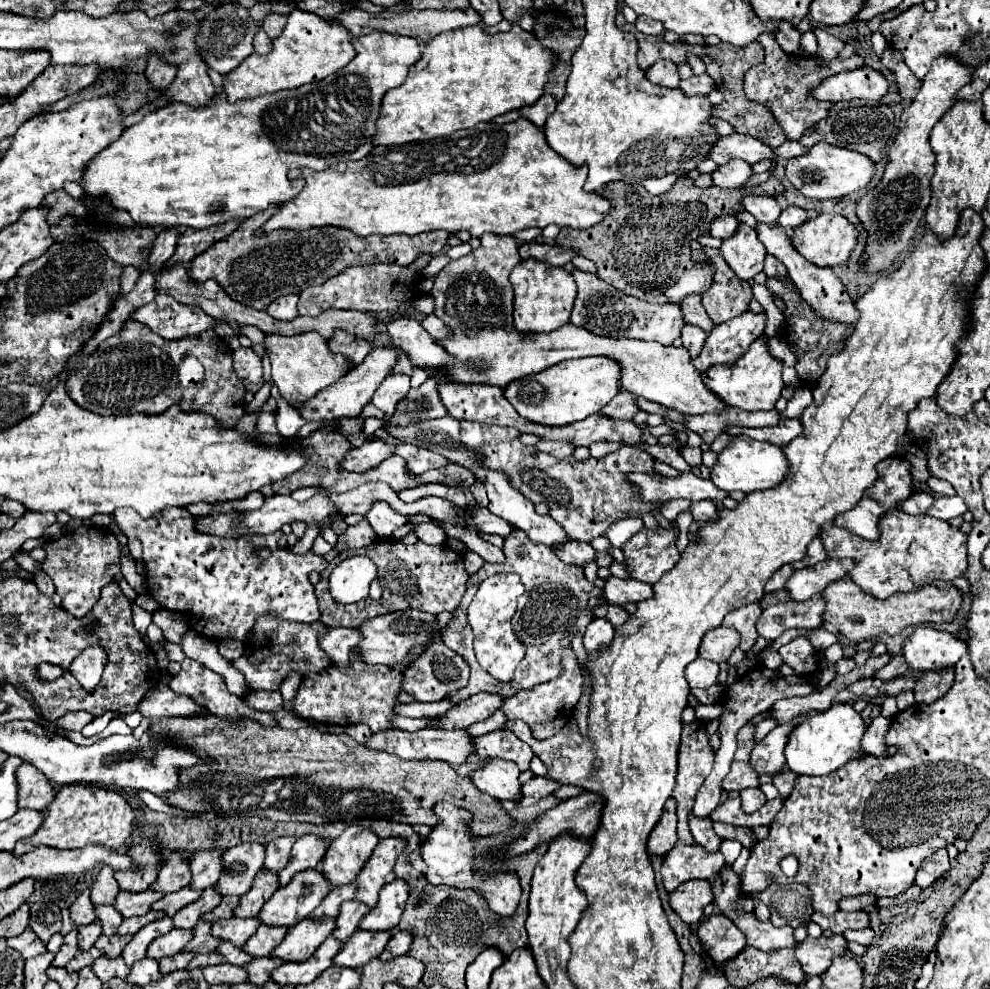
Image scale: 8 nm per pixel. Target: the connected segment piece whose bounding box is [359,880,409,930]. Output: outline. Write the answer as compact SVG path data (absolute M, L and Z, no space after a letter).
M391 880L381 888L377 906L359 922L359 930L393 930L405 908L409 886L405 880Z

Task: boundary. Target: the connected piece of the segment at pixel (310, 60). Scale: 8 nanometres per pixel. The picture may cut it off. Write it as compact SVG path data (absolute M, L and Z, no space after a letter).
M295 10L289 14L289 22L279 38L273 40L273 50L265 56L251 54L235 70L223 76L221 90L227 94L229 102L257 98L263 94L273 94L279 90L293 90L303 84L321 82L329 74L341 70L351 62L351 34L343 26L323 20L317 14Z

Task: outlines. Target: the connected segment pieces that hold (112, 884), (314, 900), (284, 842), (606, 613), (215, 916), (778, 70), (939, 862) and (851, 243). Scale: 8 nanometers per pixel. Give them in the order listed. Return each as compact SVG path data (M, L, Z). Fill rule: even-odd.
M103 866L91 888L91 902L95 906L97 904L113 904L117 892L119 892L119 886L117 886L117 880L113 878L113 870L109 866Z
M303 870L299 874L293 876L293 880L285 886L285 888L279 888L271 900L267 900L259 912L259 922L261 924L267 924L267 926L295 926L297 922L301 922L303 918L307 918L319 904L321 900L329 894L333 886L327 882L327 878L319 872L319 870Z
M283 836L283 838L277 838L273 842L267 842L265 844L265 864L263 868L269 870L269 872L279 872L285 868L285 864L289 862L289 852L291 852L291 846L293 846L295 838L293 836Z
M615 604L595 606L593 616L595 616L595 618L607 618L613 626L621 626L621 624L627 622L627 618L629 618L629 614L627 614L621 606L615 606Z
M223 898L221 900L221 906L219 908L215 908L215 910L211 910L211 914L207 914L207 916L203 916L203 920L207 920L207 922L215 922L215 920L219 920L219 918L229 918L229 916L233 916L233 910L235 910L235 904L239 902L239 898Z
M761 34L757 38L757 42L765 48L765 60L745 74L743 90L751 102L767 106L767 110L773 114L773 118L783 128L783 134L787 136L787 140L799 140L807 128L811 128L815 122L827 118L827 110L831 108L831 104L817 102L815 98L809 96L809 92L815 86L819 86L825 76L833 76L837 72L863 66L863 60L859 56L851 56L847 60L831 60L831 62L827 62L827 66L825 66L825 60L821 60L817 56L801 56L801 54L787 56L775 42L773 34Z
M935 850L935 854L931 854L931 858L927 858L927 862L923 862L923 866L919 868L919 874L915 876L915 884L927 888L935 880L939 880L947 870L949 870L947 850Z
M819 214L819 216L803 222L801 226L797 226L793 230L791 242L793 242L795 250L809 262L823 266L823 268L831 268L831 266L837 266L837 264L843 264L849 260L849 256L855 248L855 242L857 242L857 230L847 218L843 218L839 214Z

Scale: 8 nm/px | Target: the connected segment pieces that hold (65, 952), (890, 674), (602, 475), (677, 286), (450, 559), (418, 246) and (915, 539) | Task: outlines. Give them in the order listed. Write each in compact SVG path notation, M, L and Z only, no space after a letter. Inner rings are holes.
M73 928L67 936L65 936L65 942L61 946L61 950L55 954L55 960L53 960L53 966L55 968L65 968L65 964L79 952L77 948L77 930Z
M893 656L887 666L883 666L881 670L877 670L877 672L873 674L873 678L879 678L879 680L887 682L887 680L893 680L893 678L903 676L907 670L909 670L909 668L907 668L907 664L905 664L905 658L903 658L903 656Z
M461 420L461 440L467 448L485 454L483 466L503 470L511 484L521 490L533 502L545 502L549 516L559 522L569 540L589 542L601 536L619 518L637 518L639 514L653 514L649 502L637 498L637 488L625 480L627 472L653 474L653 456L635 446L621 446L603 458L589 456L587 460L575 460L573 456L557 460L551 454L539 452L535 446L521 444L521 432L507 426L479 424Z
M683 176L675 182L675 186L667 194L653 196L645 190L643 202L637 206L625 204L625 192L637 192L639 186L611 182L599 194L611 202L611 210L599 226L589 230L573 230L561 228L555 238L557 246L567 246L595 262L597 276L607 284L615 286L627 296L635 296L643 302L651 304L667 304L681 302L685 296L703 294L711 286L711 268L697 266L691 262L689 242L697 240L701 234L709 232L709 224L719 214L737 214L743 210L741 198L745 194L767 194L779 196L783 186L777 178L769 178L765 184L747 190L723 190L717 186L697 188L691 178ZM671 240L685 240L685 244L671 246ZM673 248L673 250L671 250Z
M375 540L371 546L359 548L359 550L349 550L345 554L365 554L369 556L377 568L379 568L379 582L383 588L383 594L379 600L363 600L357 604L349 604L349 606L341 606L335 604L331 594L329 594L329 574L335 568L335 560L321 572L321 582L315 586L315 594L319 600L319 620L325 626L347 626L347 628L357 628L363 620L373 618L373 616L381 616L381 614L389 614L389 612L397 612L397 610L421 610L421 612L429 612L429 614L439 614L439 612L453 612L459 602L461 596L465 592L465 584L469 580L469 574L463 568L463 560L461 554L449 550L445 544L439 546L429 546L425 542L417 542L413 546L405 546L399 542L391 542L391 540Z
M333 226L311 228L305 232L275 230L271 234L257 236L257 230L247 228L243 230L243 234L237 232L235 236L231 234L229 238L215 242L215 246L207 248L205 254L199 254L199 258L191 262L187 272L193 282L207 282L211 278L219 282L219 286L235 302L255 310L265 310L279 296L299 294L309 286L319 286L351 266L409 266L419 254L437 256L449 236L451 234L445 232L429 232L415 235L413 238L405 234L391 234L383 238L359 238L353 232Z
M899 508L889 510L879 518L879 538L875 542L859 538L851 534L845 528L839 526L825 526L819 532L819 538L823 538L823 548L827 550L829 558L851 558L855 560L855 568L847 574L863 592L875 596L875 598L889 598L897 592L913 592L919 590L921 586L933 582L933 580L953 580L957 576L963 576L967 568L967 536L959 530L953 528L949 522L931 518L931 516L909 516L901 512Z

